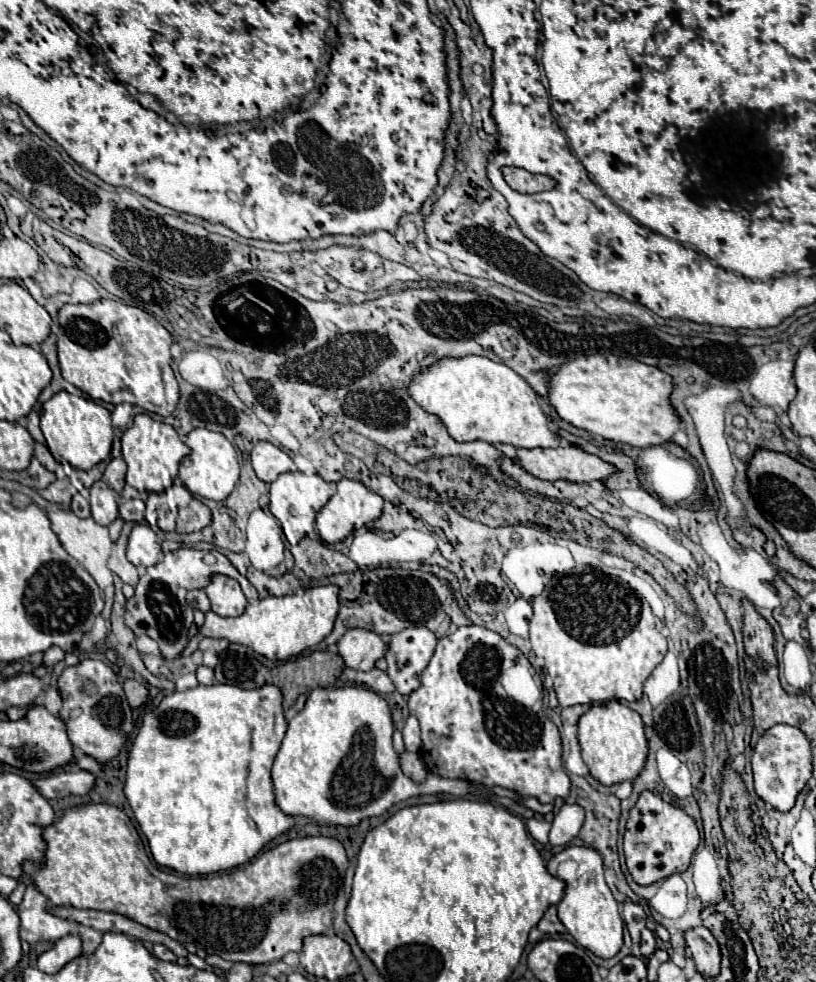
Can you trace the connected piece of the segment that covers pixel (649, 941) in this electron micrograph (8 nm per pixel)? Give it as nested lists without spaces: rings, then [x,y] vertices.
[[[643,928],[643,932],[641,932],[641,956],[651,956],[653,952],[657,950],[657,938],[655,938],[655,934],[649,930],[649,928]]]

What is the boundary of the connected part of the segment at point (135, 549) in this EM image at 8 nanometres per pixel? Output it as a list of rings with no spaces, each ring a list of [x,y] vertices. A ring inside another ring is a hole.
[[[135,524],[127,542],[129,562],[133,562],[135,566],[151,566],[159,562],[161,556],[163,552],[155,532],[145,524]]]

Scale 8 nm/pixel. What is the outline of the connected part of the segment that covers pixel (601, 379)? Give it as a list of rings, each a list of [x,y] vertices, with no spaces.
[[[595,354],[595,356],[577,358],[563,364],[549,380],[549,400],[555,406],[557,414],[565,422],[577,428],[583,428],[595,436],[601,436],[613,442],[623,442],[637,448],[649,448],[649,446],[673,442],[675,432],[683,424],[681,416],[675,412],[675,406],[669,400],[673,388],[675,388],[673,378],[667,372],[659,370],[657,366],[647,366],[627,356]]]

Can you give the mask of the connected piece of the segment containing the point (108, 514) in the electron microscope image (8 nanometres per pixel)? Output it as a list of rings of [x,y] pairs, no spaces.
[[[101,480],[91,486],[91,516],[101,526],[109,526],[119,516],[115,492]]]

